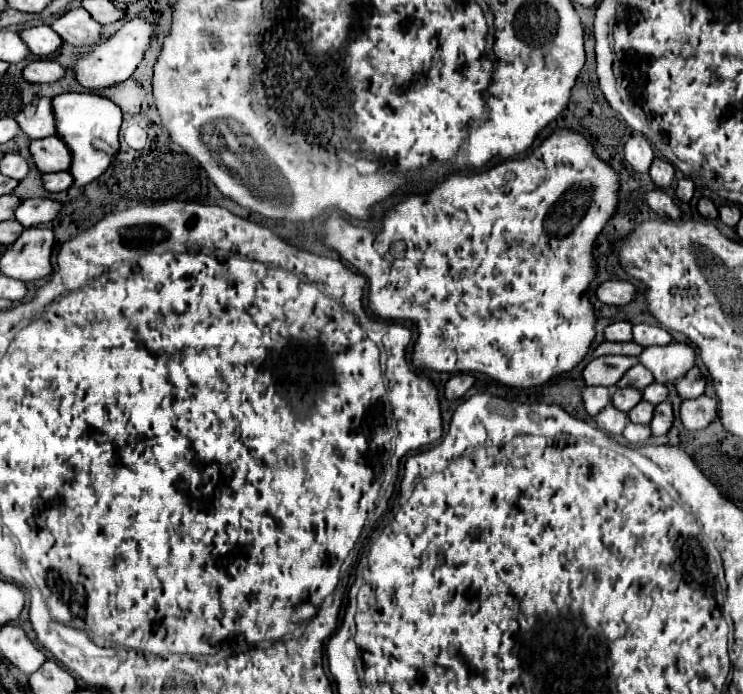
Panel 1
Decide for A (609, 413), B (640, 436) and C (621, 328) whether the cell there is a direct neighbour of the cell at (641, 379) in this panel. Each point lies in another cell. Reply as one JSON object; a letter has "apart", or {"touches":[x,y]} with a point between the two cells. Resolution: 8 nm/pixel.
{"A":"apart","B":"apart","C":"apart"}

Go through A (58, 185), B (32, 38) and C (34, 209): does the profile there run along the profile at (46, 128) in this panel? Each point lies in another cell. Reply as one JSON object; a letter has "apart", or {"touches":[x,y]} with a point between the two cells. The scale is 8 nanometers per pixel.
{"A":"apart","B":"apart","C":"apart"}

